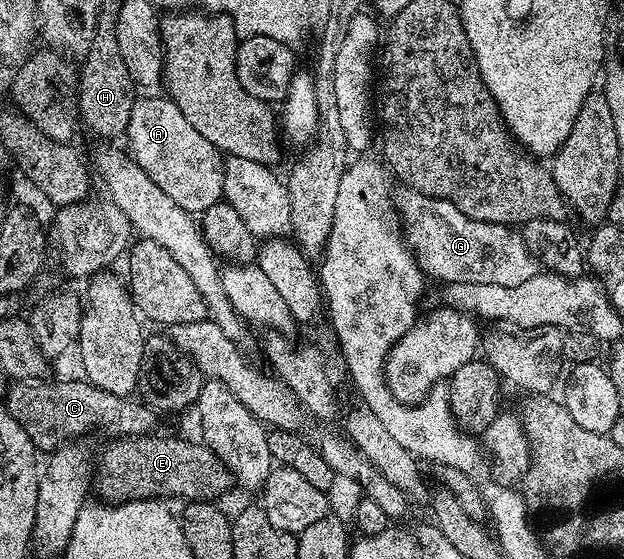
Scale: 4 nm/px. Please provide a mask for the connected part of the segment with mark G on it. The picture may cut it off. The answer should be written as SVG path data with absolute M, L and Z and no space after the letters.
M407 188L402 191L399 202L397 198L397 214L401 219L401 230L405 235L405 241L415 256L415 262L428 279L440 278L443 284L449 282L464 282L465 284L499 284L505 288L513 288L517 284L525 284L537 273L537 261L534 256L526 250L523 238L518 229L473 220L461 212L447 200L430 198L419 194L413 189Z

